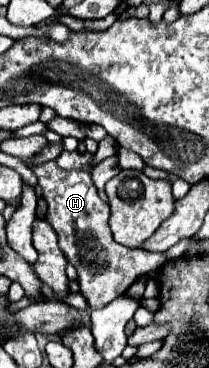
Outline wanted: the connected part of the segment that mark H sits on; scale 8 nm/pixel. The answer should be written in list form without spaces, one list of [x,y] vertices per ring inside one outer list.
[[[55,162],[31,168],[43,188],[43,198],[49,204],[47,222],[59,238],[59,248],[77,270],[79,292],[85,296],[89,308],[103,308],[111,300],[123,296],[127,288],[147,272],[155,272],[167,260],[165,254],[131,250],[117,244],[109,230],[109,206],[99,198],[89,172],[61,170]]]

